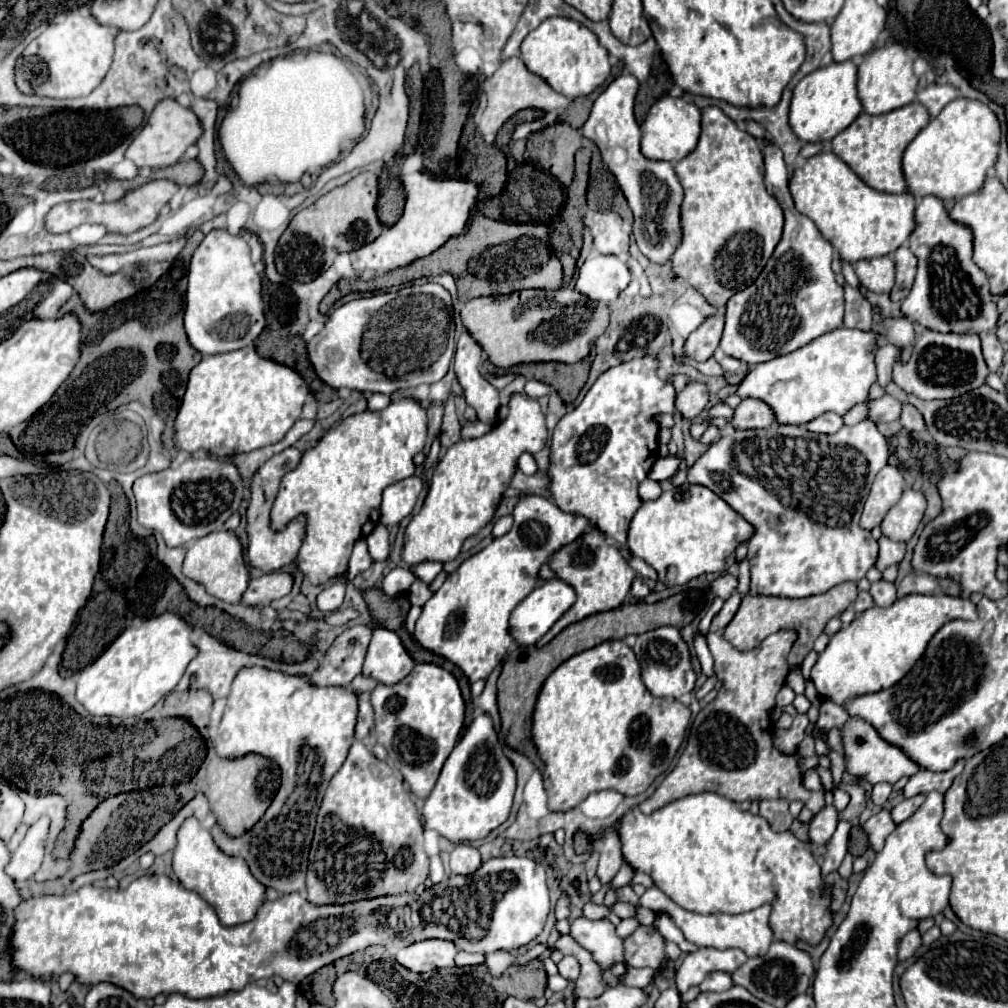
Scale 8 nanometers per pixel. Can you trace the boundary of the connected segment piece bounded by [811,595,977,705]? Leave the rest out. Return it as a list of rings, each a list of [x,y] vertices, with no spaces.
[[[907,595],[897,599],[889,607],[871,607],[855,617],[855,621],[837,631],[825,651],[819,655],[815,667],[811,669],[811,679],[821,697],[845,705],[851,697],[877,693],[889,689],[899,681],[911,665],[925,653],[929,639],[953,619],[977,617],[975,605],[963,597],[927,597],[927,595]]]

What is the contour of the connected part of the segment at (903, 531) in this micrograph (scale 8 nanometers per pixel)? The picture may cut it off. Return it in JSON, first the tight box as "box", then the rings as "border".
{"box":[881,489,925,541],"border":[[[905,489],[897,505],[889,509],[881,523],[881,531],[885,537],[891,537],[893,541],[907,541],[917,531],[921,517],[925,513],[925,497],[919,491]]]}

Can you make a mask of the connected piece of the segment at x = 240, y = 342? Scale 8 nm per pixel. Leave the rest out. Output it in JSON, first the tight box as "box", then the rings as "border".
{"box":[185,229,265,355],"border":[[[213,229],[195,249],[187,273],[185,331],[193,349],[205,355],[227,353],[251,345],[265,327],[261,275],[251,263],[251,249],[243,237]]]}

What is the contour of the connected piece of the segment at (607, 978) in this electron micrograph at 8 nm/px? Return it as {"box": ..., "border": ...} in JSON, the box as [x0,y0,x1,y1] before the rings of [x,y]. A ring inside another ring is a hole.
{"box":[571,943,627,999],"border":[[[575,943],[573,947],[575,947],[575,953],[571,953],[571,955],[581,965],[581,975],[573,987],[573,999],[579,999],[579,997],[593,999],[593,997],[599,997],[603,991],[623,983],[623,977],[627,973],[625,963],[613,963],[611,967],[603,969],[593,961],[591,953],[587,949],[583,949],[579,943]]]}

